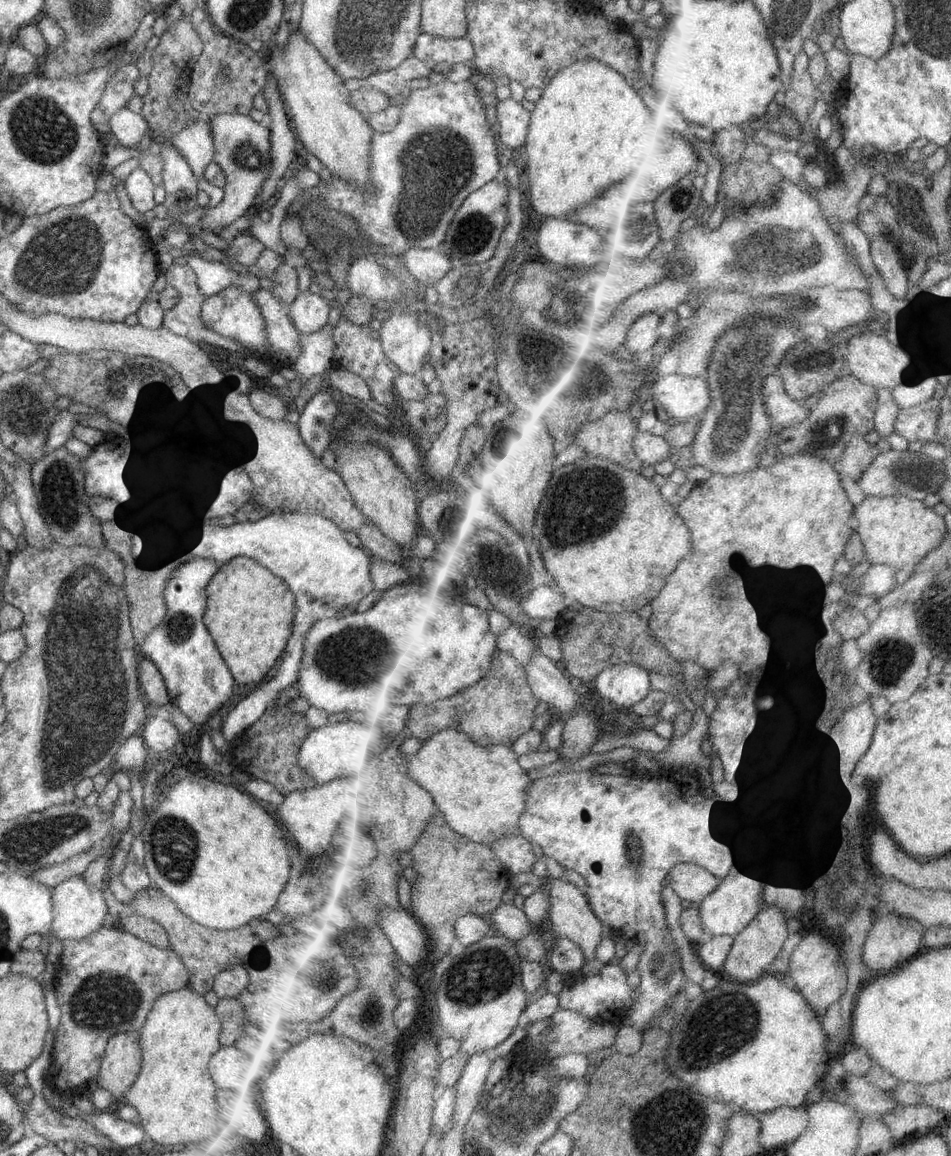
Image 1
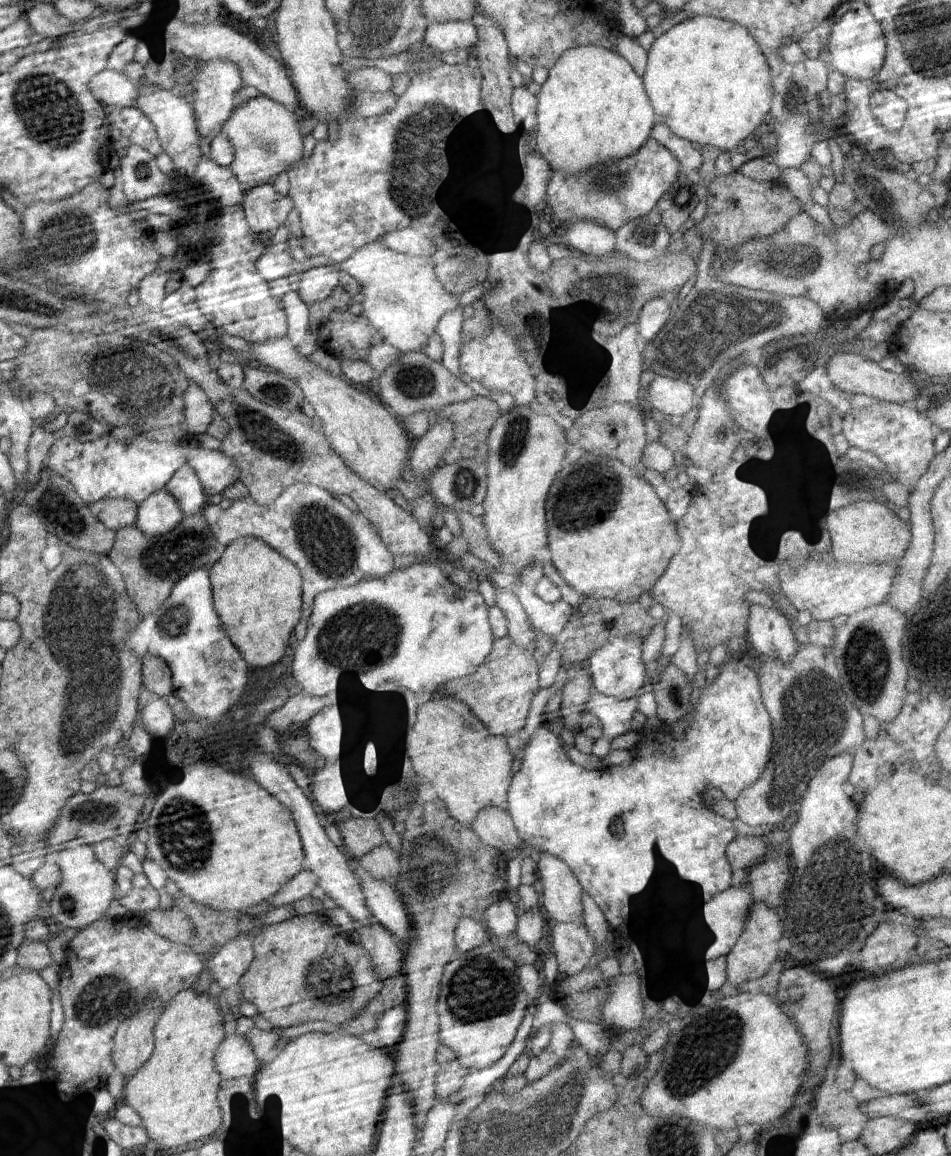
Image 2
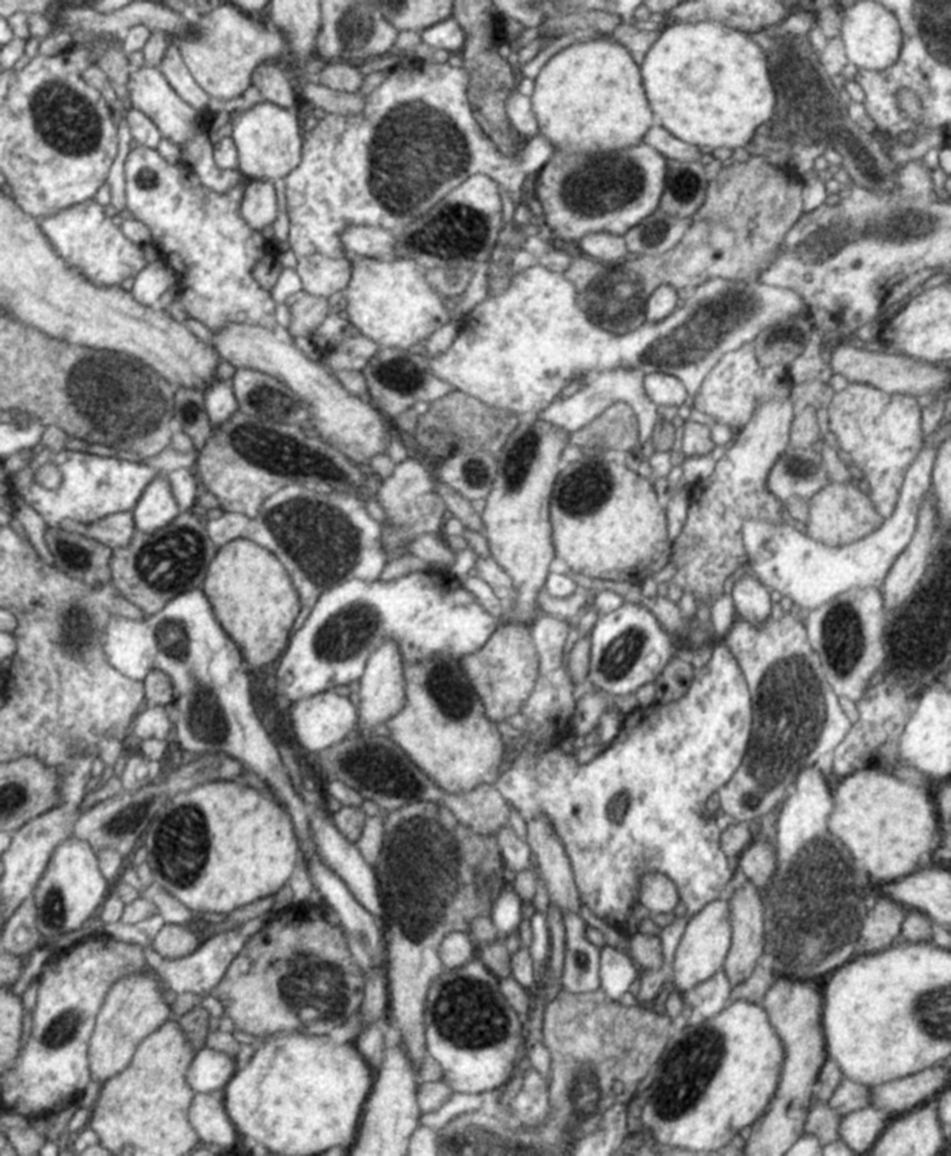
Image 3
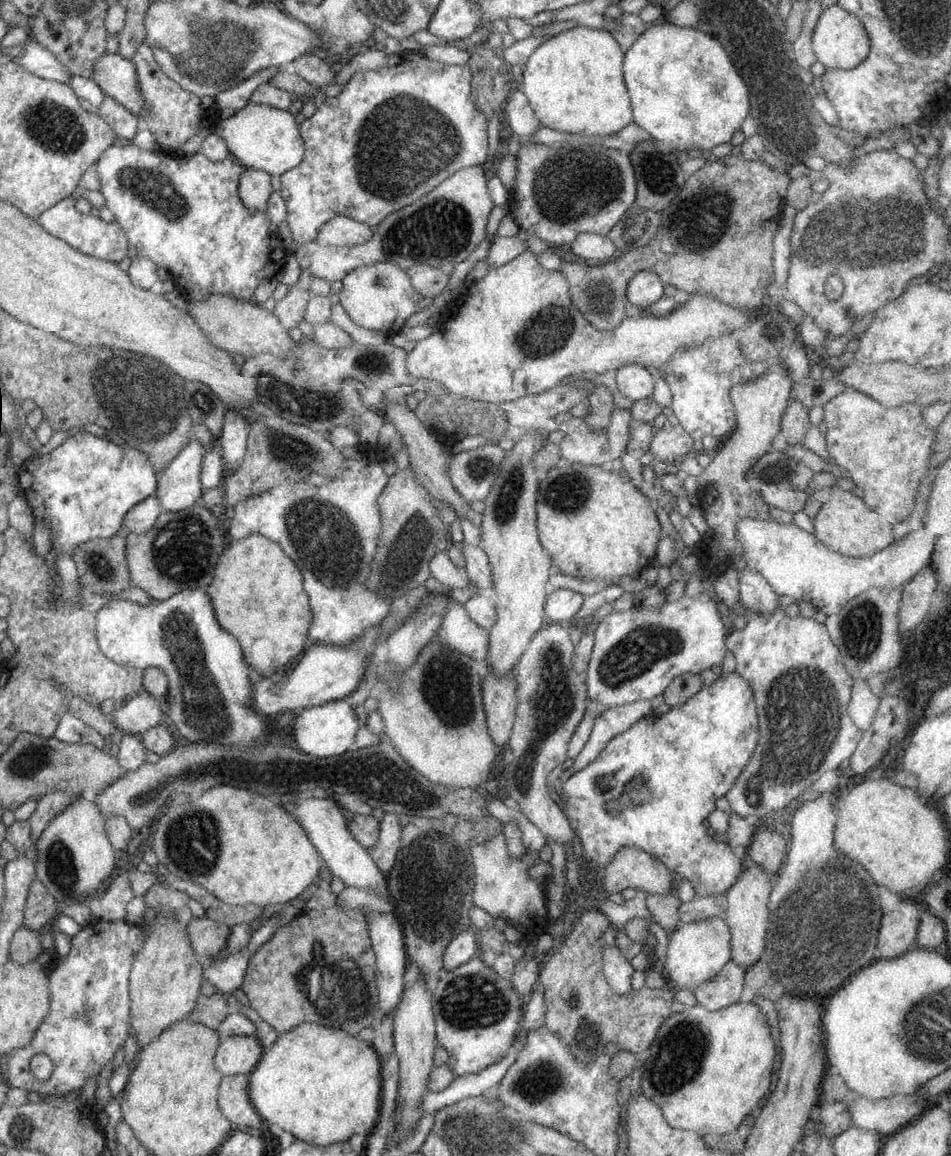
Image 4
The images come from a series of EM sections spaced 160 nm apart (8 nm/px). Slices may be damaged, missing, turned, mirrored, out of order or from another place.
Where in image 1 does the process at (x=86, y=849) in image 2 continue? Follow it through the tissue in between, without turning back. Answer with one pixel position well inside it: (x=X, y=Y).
(x=80, y=909)

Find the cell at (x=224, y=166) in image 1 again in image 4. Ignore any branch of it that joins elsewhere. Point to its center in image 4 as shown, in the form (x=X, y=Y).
(x=262, y=137)

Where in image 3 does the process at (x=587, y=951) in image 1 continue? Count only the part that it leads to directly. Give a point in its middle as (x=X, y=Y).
(x=553, y=864)

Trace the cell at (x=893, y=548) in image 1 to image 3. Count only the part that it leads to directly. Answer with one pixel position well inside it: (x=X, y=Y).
(x=838, y=515)

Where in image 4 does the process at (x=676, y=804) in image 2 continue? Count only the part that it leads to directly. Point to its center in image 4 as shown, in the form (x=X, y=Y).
(x=652, y=789)

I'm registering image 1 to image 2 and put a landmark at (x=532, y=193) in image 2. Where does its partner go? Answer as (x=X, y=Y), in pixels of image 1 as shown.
(x=519, y=207)

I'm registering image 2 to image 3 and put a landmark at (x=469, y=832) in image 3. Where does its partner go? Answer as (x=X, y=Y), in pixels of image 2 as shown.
(x=473, y=837)

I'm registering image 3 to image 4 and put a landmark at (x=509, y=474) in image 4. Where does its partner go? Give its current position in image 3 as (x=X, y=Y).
(x=510, y=471)

